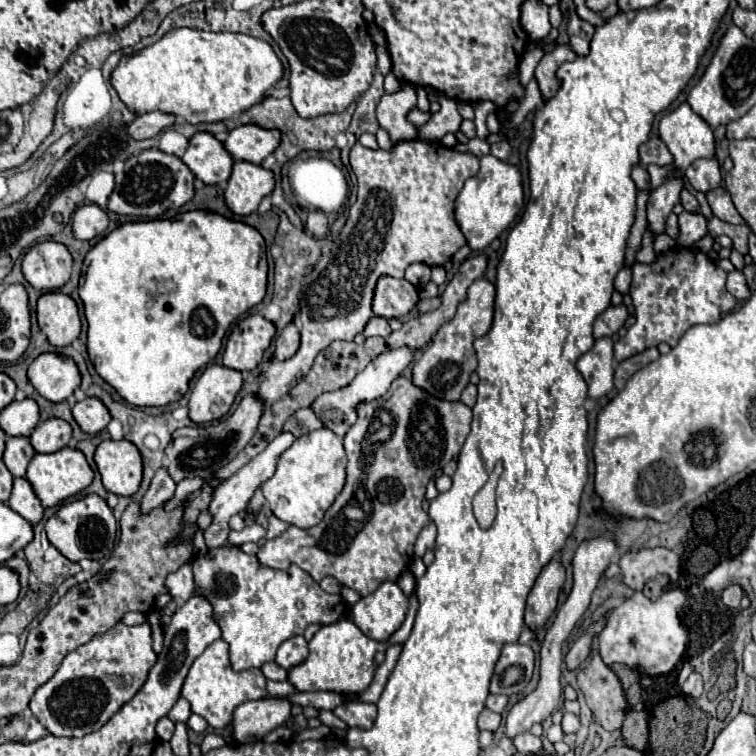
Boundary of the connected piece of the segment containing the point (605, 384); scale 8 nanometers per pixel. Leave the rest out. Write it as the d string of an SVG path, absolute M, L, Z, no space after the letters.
M599 338L595 346L577 360L577 370L589 386L589 398L597 400L613 390L613 340Z

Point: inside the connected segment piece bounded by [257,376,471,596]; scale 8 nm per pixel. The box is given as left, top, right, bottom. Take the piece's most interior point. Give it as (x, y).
(366, 538)

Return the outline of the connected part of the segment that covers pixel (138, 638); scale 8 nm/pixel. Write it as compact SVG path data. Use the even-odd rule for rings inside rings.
M117 622L113 628L109 628L105 634L95 634L87 644L79 646L77 650L69 652L55 672L51 680L47 680L43 686L39 686L29 702L29 708L33 710L35 718L53 734L53 736L77 736L83 738L101 726L107 724L107 720L123 708L145 684L149 670L157 662L157 656L151 648L151 626L125 626L123 622Z

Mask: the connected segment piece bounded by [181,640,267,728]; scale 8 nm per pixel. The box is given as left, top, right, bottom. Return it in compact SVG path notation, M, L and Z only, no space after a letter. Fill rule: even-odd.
M215 640L205 648L205 652L193 662L181 696L185 696L191 704L191 712L203 716L209 726L213 728L225 728L233 720L233 710L247 702L247 700L259 700L267 696L265 690L265 676L259 668L249 668L243 672L235 672L229 662L229 644L225 640Z

